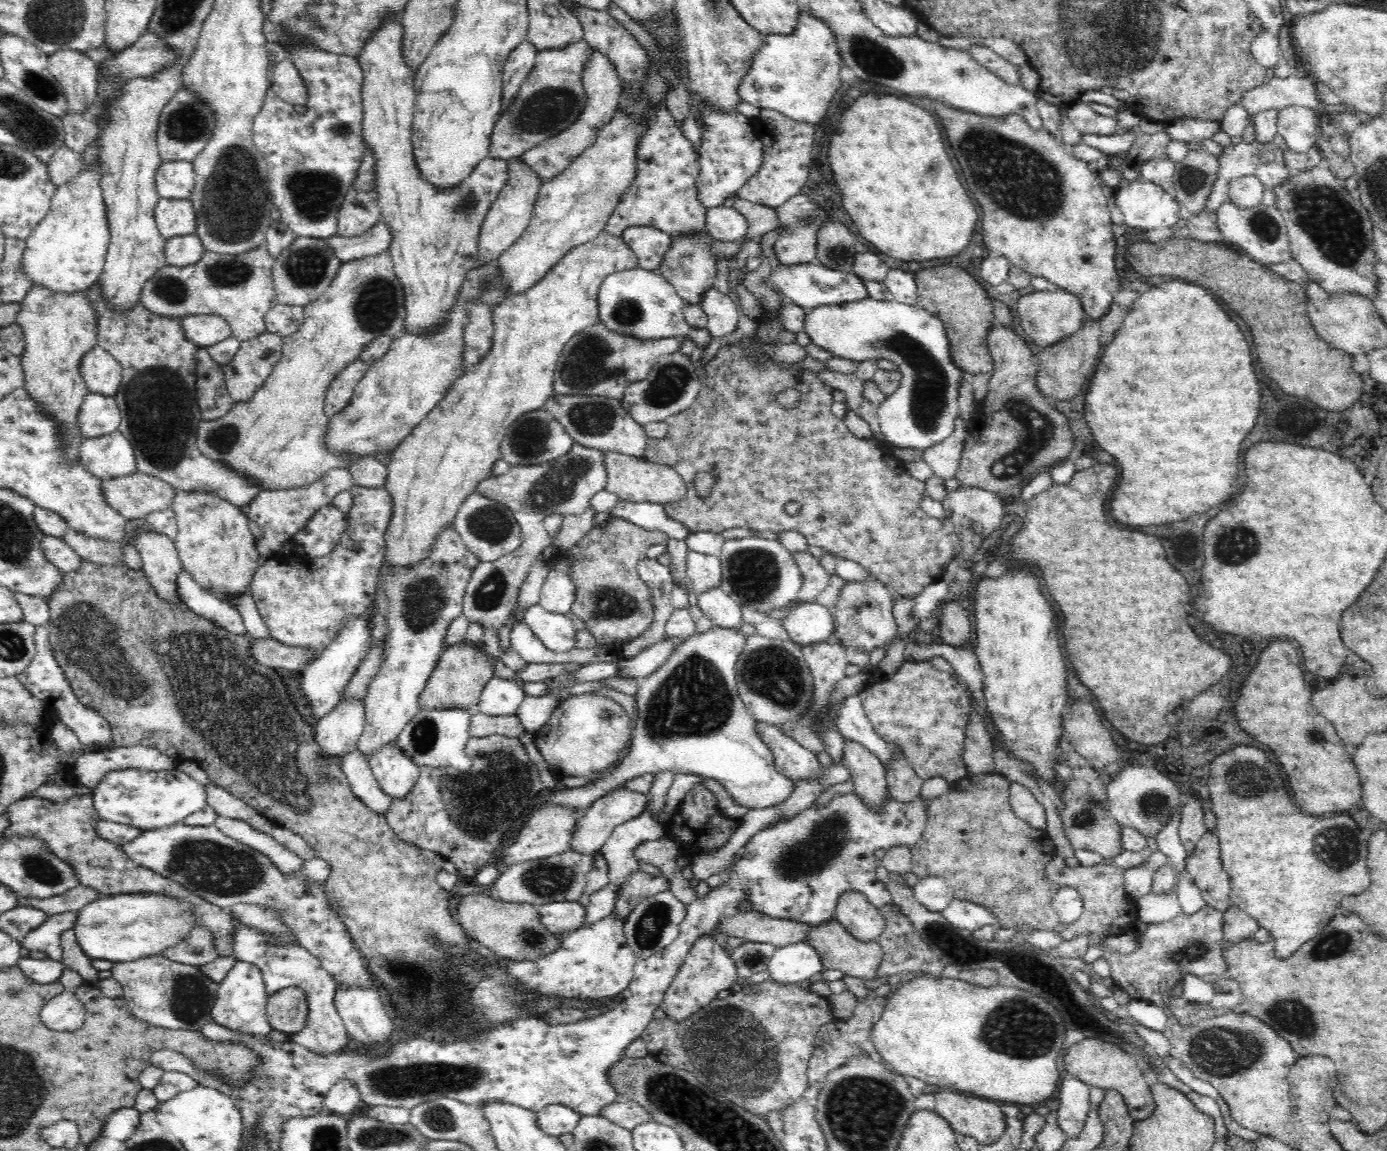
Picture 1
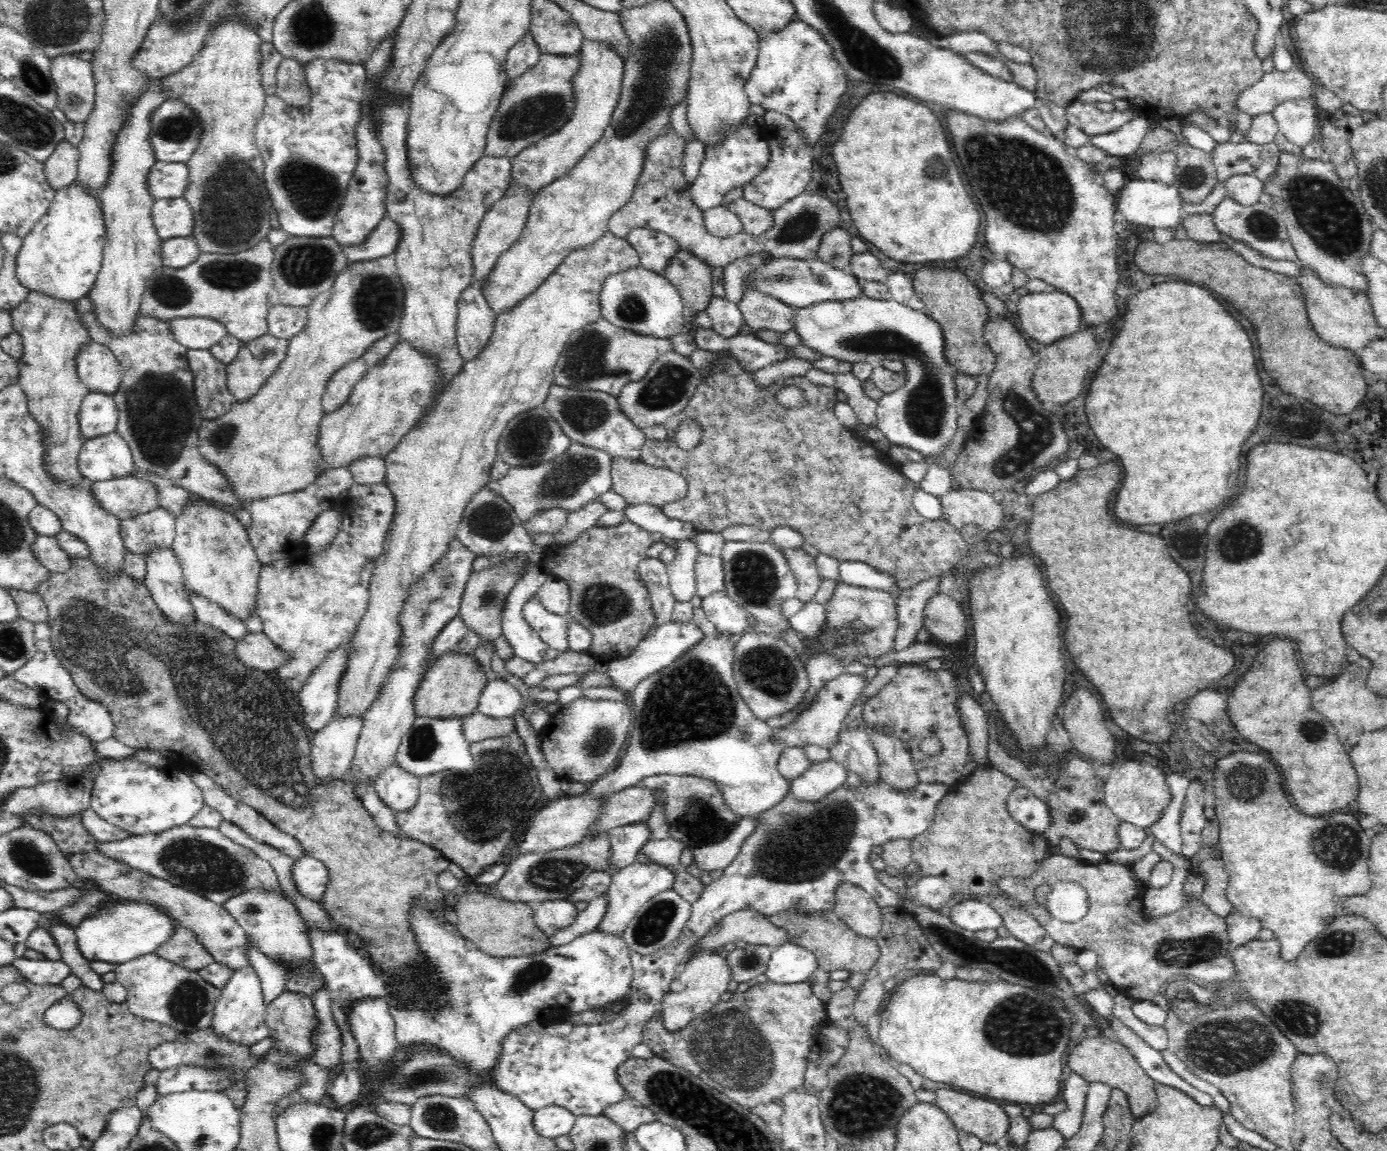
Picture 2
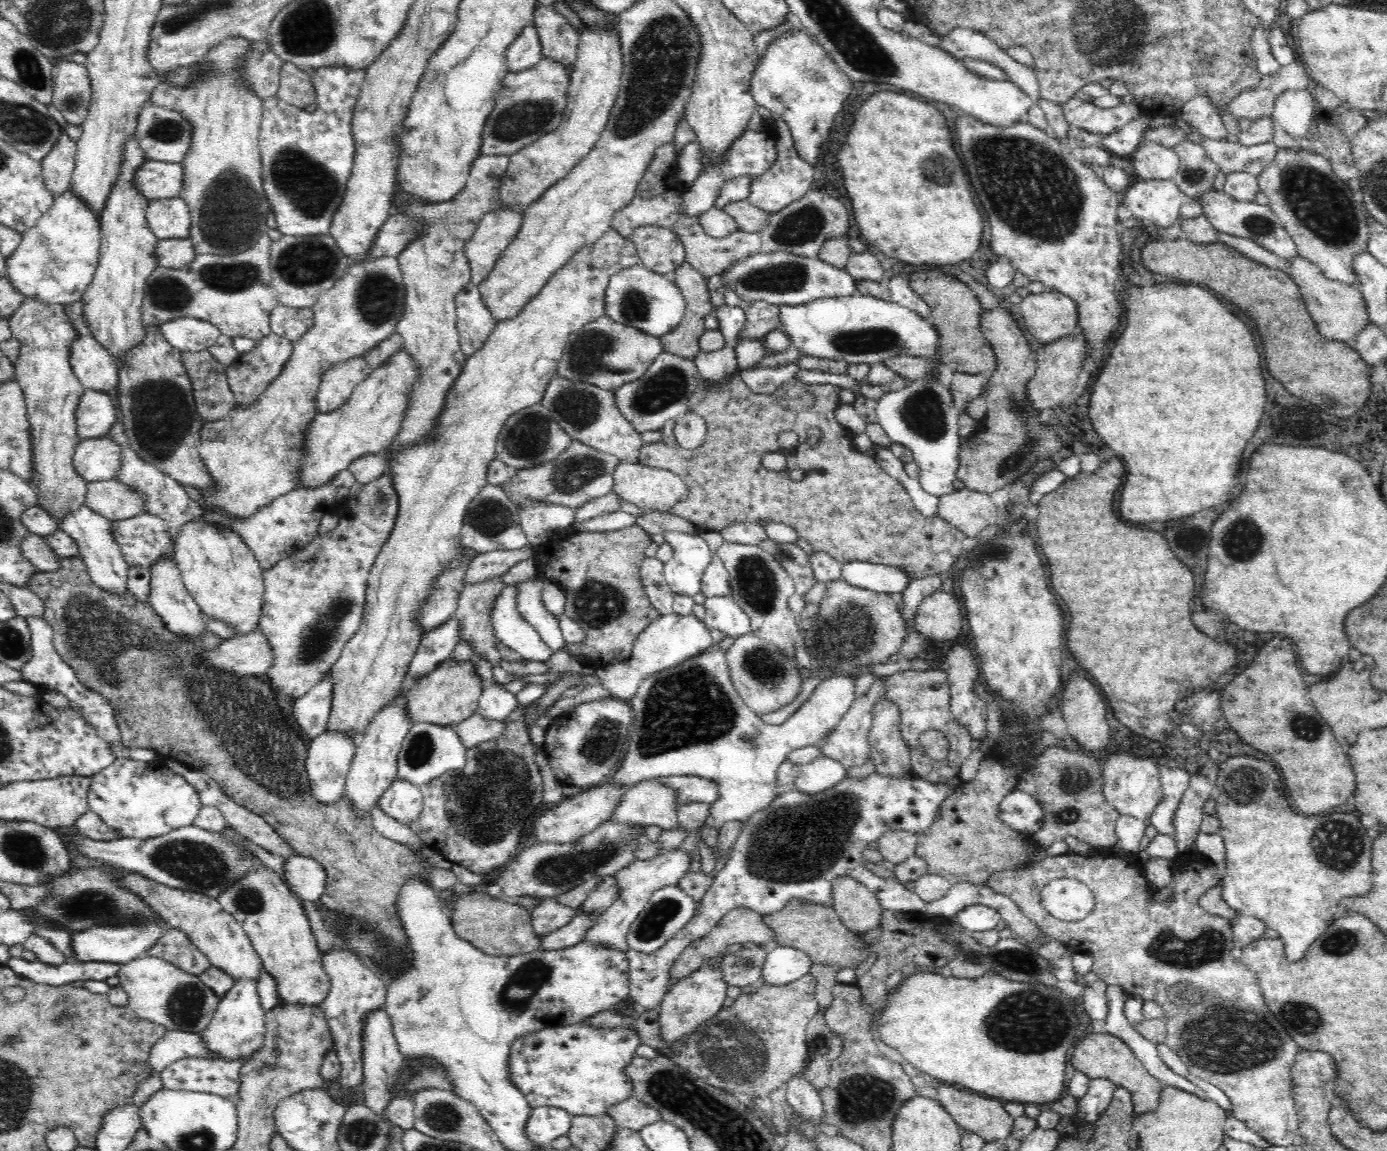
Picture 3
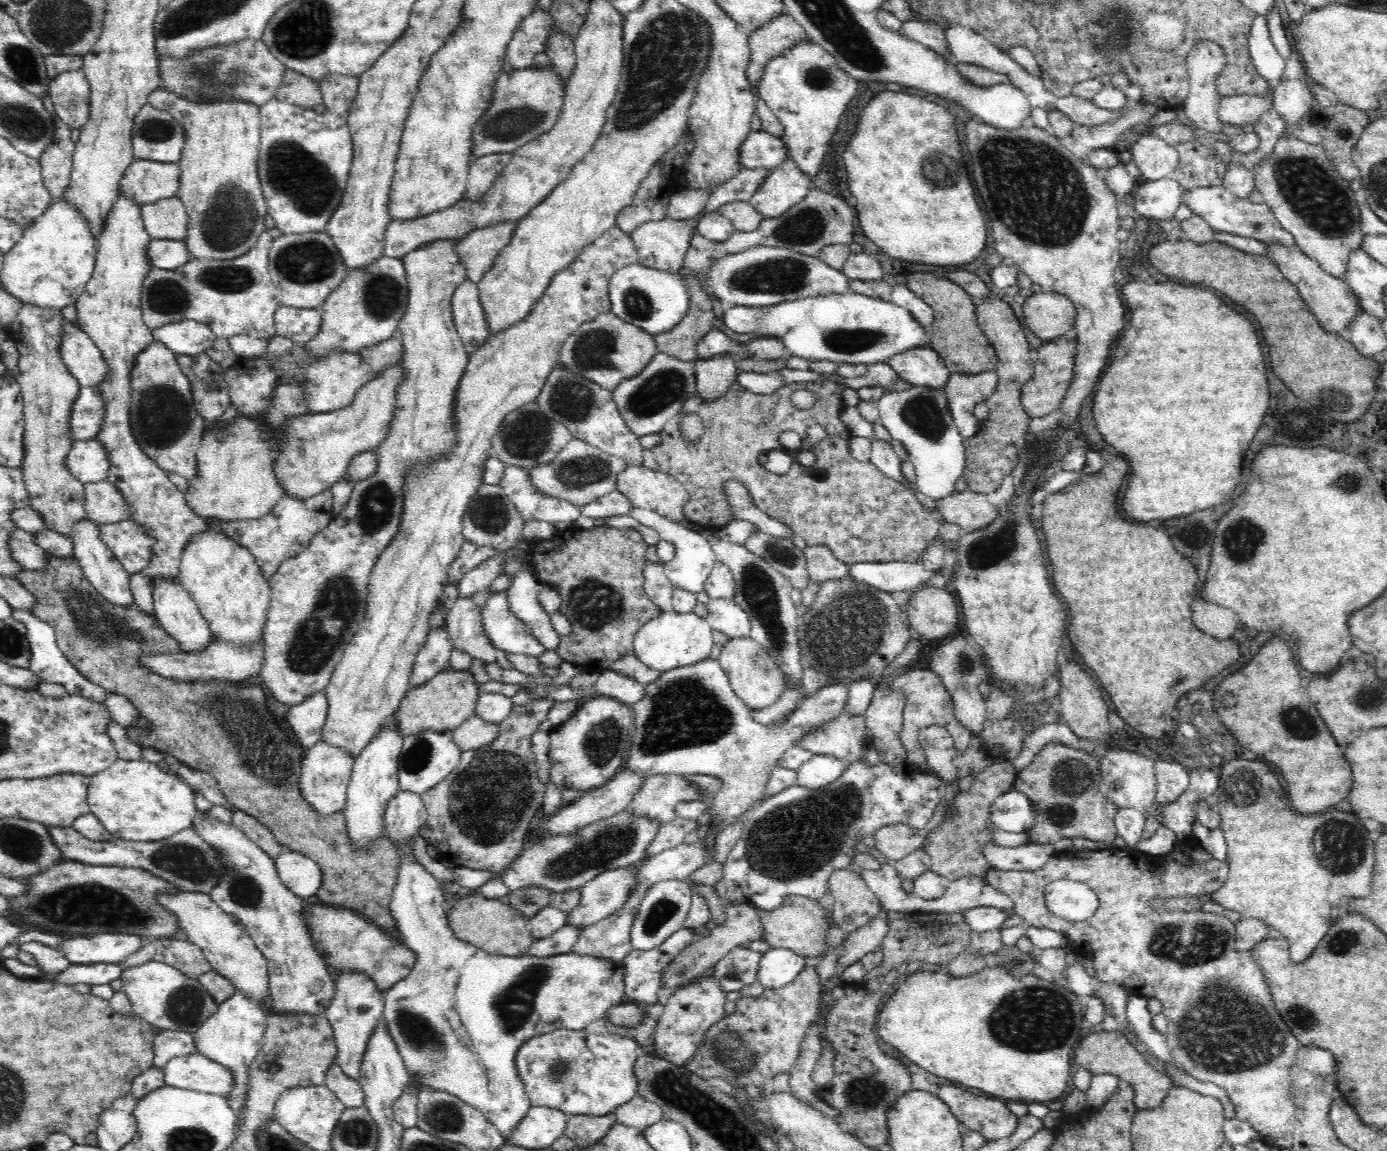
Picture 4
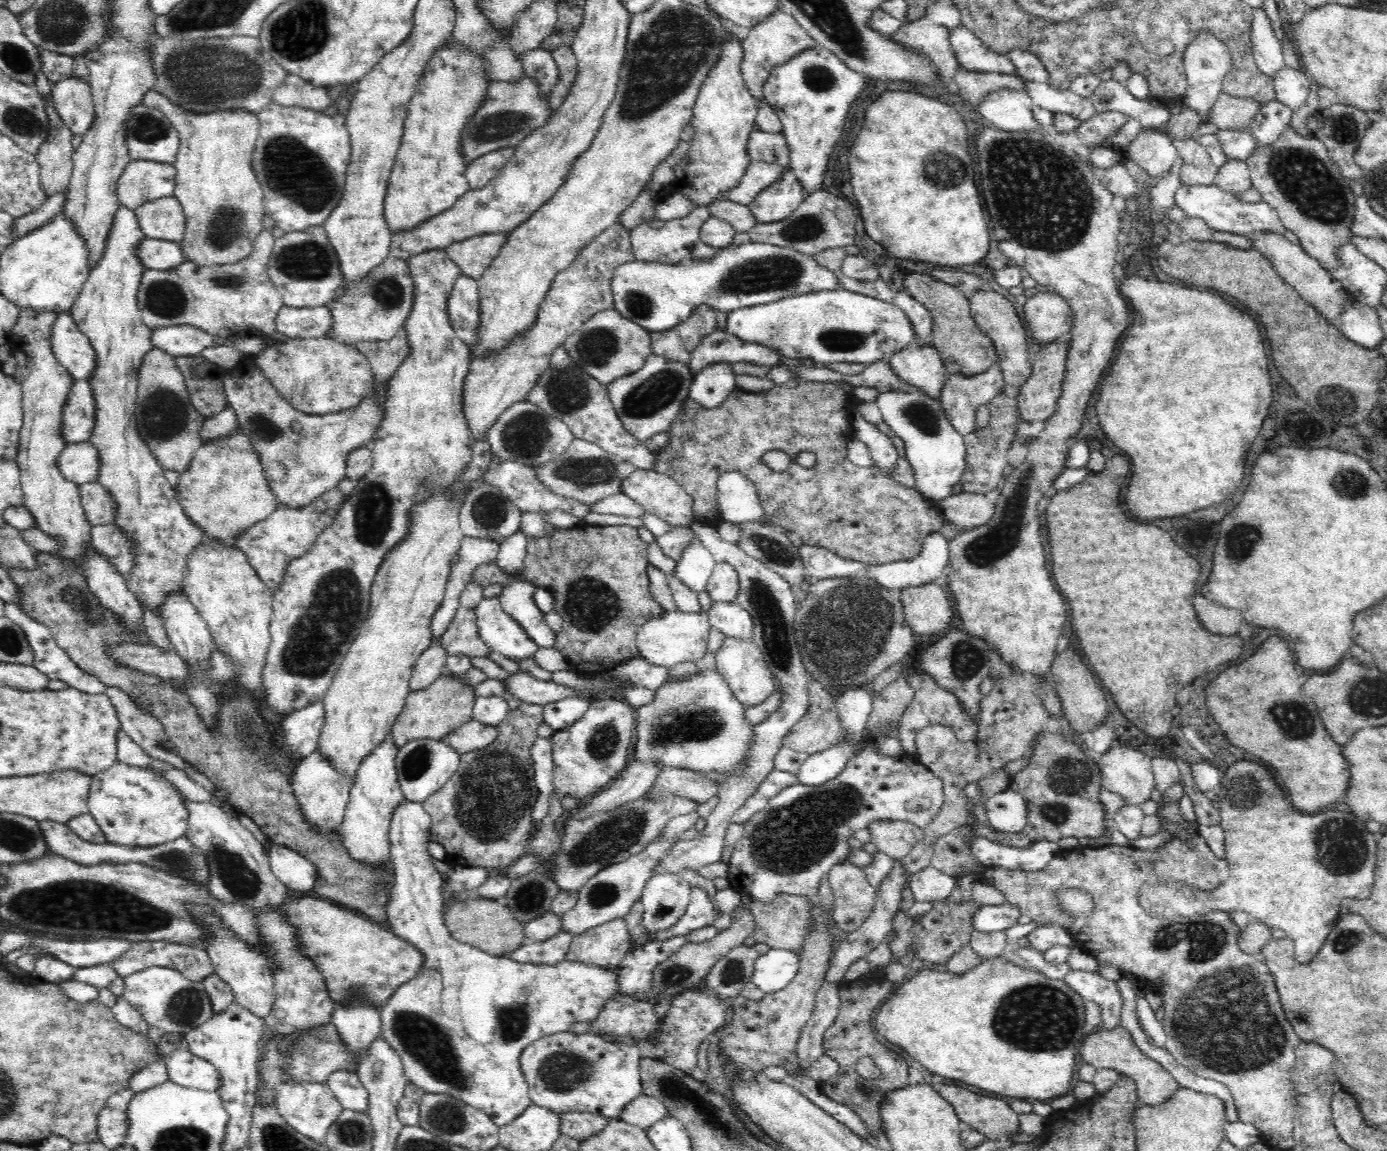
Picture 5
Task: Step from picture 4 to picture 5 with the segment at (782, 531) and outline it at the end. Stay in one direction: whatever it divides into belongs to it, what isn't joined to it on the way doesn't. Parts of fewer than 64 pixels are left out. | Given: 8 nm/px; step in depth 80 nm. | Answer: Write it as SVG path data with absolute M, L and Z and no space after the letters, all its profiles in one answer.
M724 471L717 478L717 503L719 518L732 523L743 523L744 521L760 520L769 522L765 518L758 489L748 475L740 472Z

